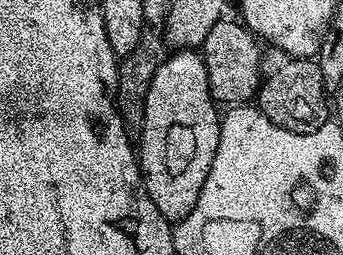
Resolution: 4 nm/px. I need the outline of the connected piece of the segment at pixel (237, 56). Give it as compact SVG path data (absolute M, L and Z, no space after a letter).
M225 17L218 20L214 29L206 33L206 41L202 48L210 93L220 105L244 105L255 100L262 82L262 74L260 75L261 44L243 22L233 19Z

